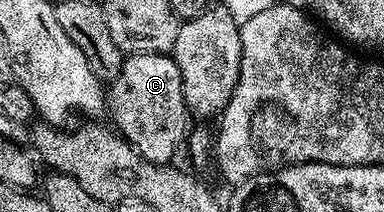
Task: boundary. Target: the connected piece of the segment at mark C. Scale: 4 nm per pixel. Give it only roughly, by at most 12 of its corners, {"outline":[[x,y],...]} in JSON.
{"outline":[[169,54],[128,55],[108,87],[116,133],[157,166],[187,119]]}

